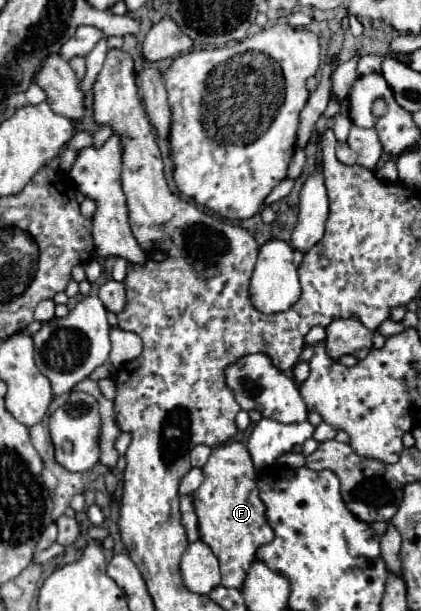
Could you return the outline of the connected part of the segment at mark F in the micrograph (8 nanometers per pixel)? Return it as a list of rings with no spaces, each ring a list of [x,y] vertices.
[[[228,442],[212,448],[212,454],[202,472],[202,486],[190,494],[198,516],[200,540],[208,544],[214,556],[220,560],[222,586],[242,588],[248,566],[256,560],[256,550],[274,538],[274,530],[268,526],[266,506],[260,500],[256,472],[246,444]]]

